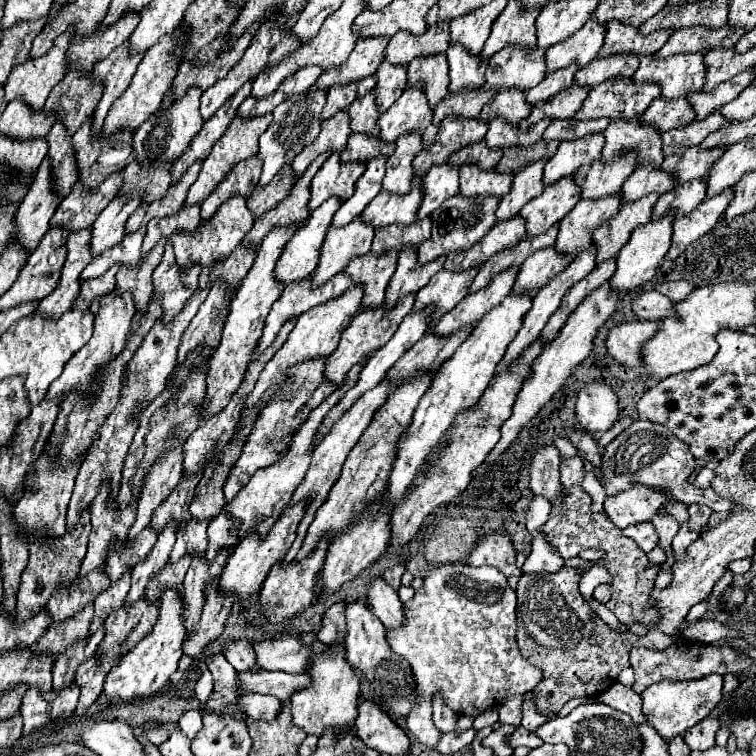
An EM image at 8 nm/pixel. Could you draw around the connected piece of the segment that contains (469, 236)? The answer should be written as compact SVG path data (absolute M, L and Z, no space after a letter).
M458 193L450 199L446 199L446 203L442 203L442 207L438 207L438 211L434 211L434 215L432 215L432 235L430 235L430 239L420 243L418 261L428 263L440 255L448 255L452 251L468 249L474 243L478 243L496 223L494 213L498 209L498 203L500 203L500 199L492 197L492 195L466 197L466 195Z

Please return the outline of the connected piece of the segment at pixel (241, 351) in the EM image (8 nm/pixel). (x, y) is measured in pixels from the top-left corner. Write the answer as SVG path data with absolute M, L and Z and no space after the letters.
M298 225L278 227L276 231L270 231L270 235L266 235L266 239L258 247L258 255L254 259L254 265L250 267L248 275L242 279L240 287L234 293L234 299L230 303L230 313L228 313L226 323L224 323L220 345L213 351L212 357L208 359L208 377L206 377L208 407L204 411L204 417L210 417L210 415L222 411L244 379L246 367L250 363L250 351L254 351L254 343L258 343L258 339L262 337L264 319L266 319L272 303L282 295L282 289L284 289L284 283L274 277L276 261L282 253L284 245L296 233L296 229L298 229Z

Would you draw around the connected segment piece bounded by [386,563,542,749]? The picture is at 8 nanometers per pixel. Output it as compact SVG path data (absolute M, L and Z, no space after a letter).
M462 563L434 567L416 595L404 603L402 629L386 629L390 649L410 663L414 673L418 699L408 715L408 729L430 749L436 747L440 731L432 723L432 699L436 693L458 715L480 715L496 707L510 695L524 695L542 681L542 669L530 665L516 645L516 593L510 589L506 577L494 567L470 567Z

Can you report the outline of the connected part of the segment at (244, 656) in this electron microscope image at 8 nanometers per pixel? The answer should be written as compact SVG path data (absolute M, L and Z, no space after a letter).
M232 639L224 645L224 657L236 671L248 671L256 669L254 661L254 649L244 639Z

